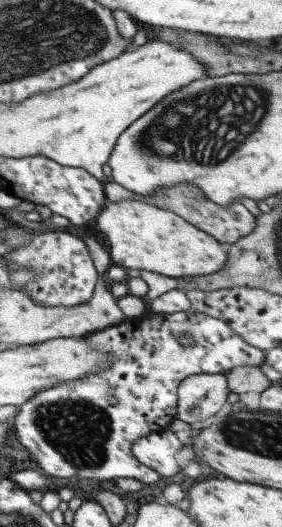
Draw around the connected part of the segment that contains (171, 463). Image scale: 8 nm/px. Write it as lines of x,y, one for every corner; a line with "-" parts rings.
171,429
147,434
132,444
132,454
139,463
146,464
169,480
179,477
181,468
176,455
184,452
181,441

